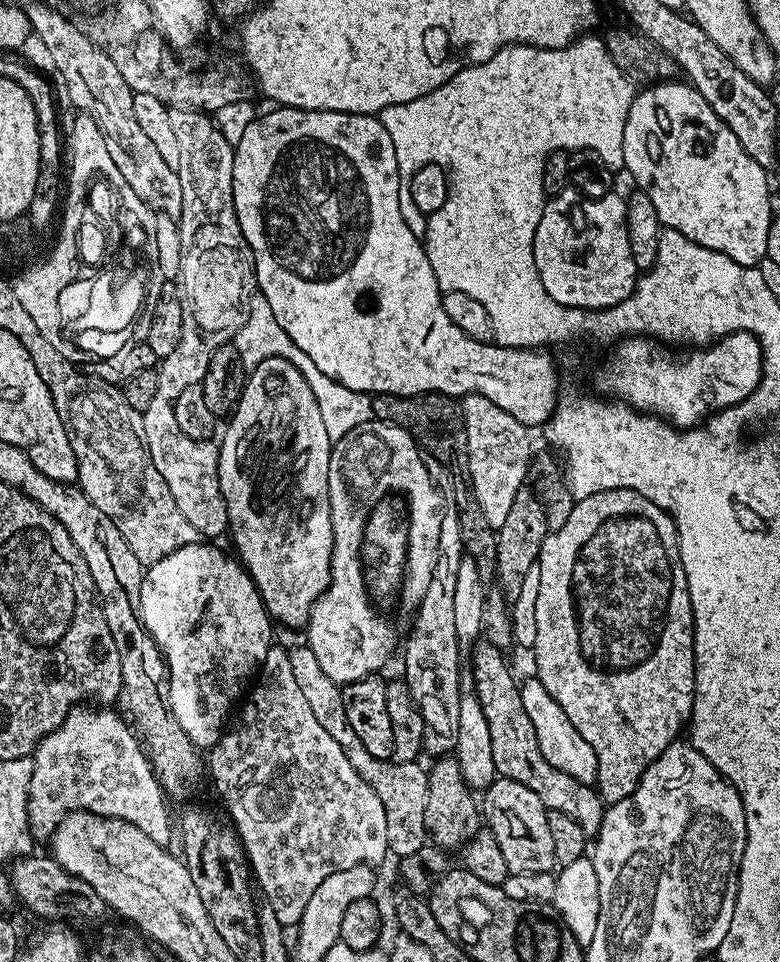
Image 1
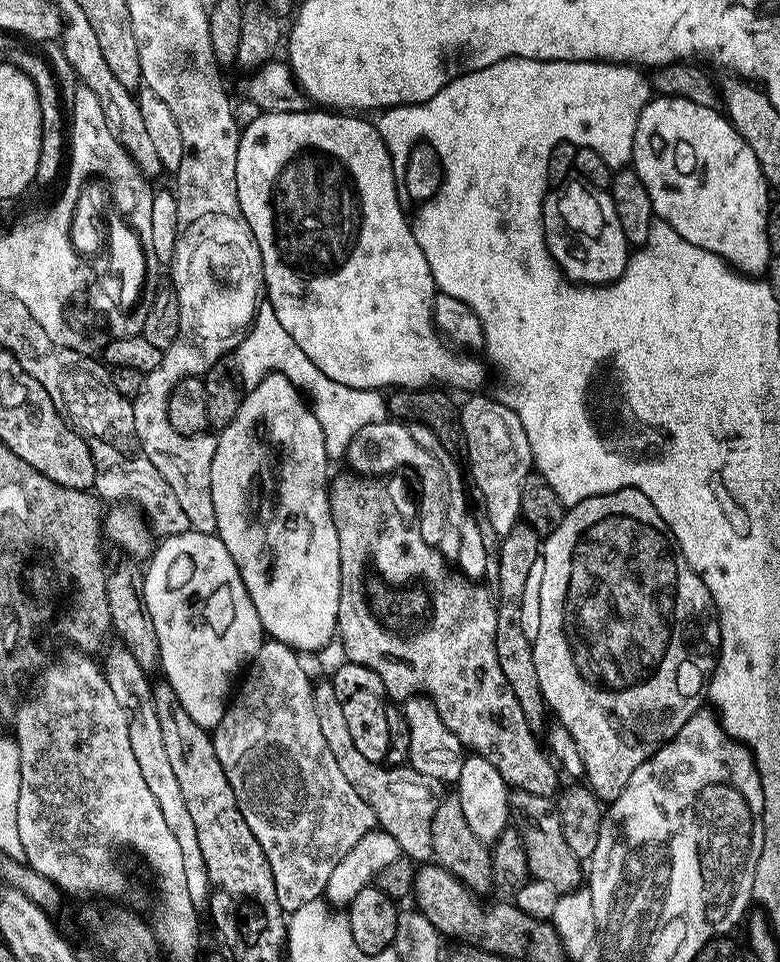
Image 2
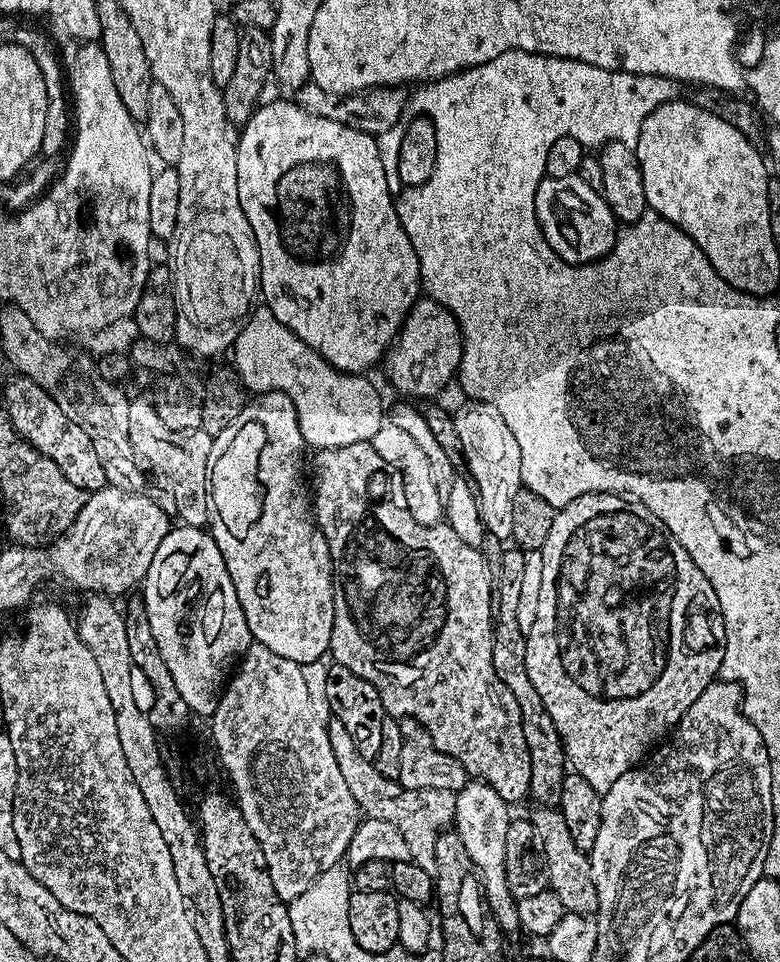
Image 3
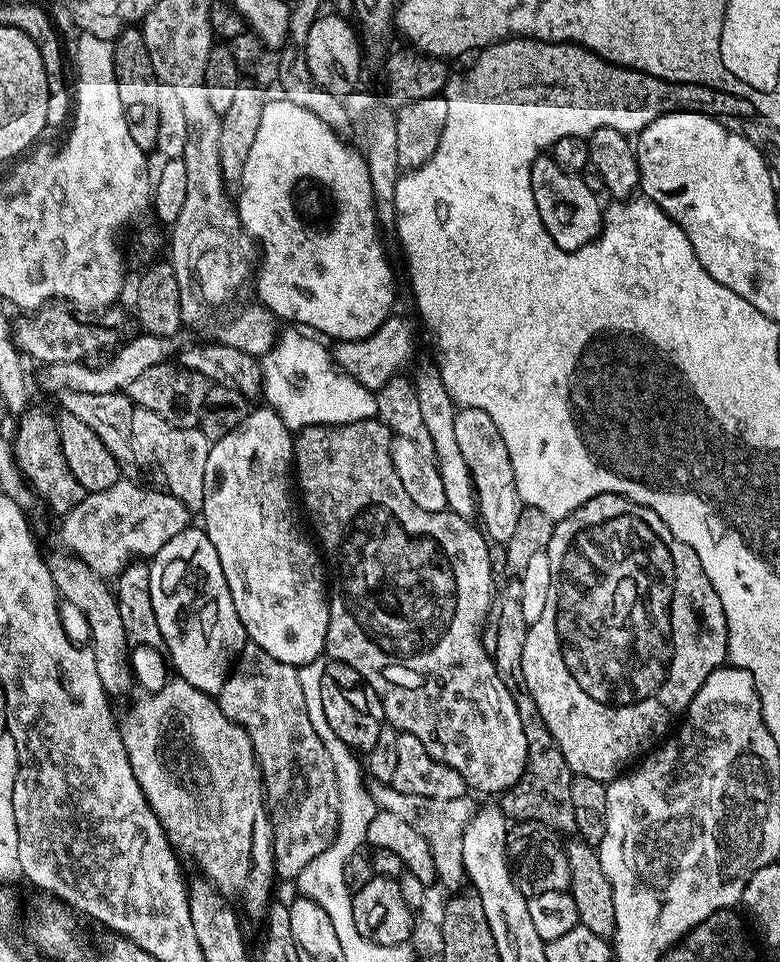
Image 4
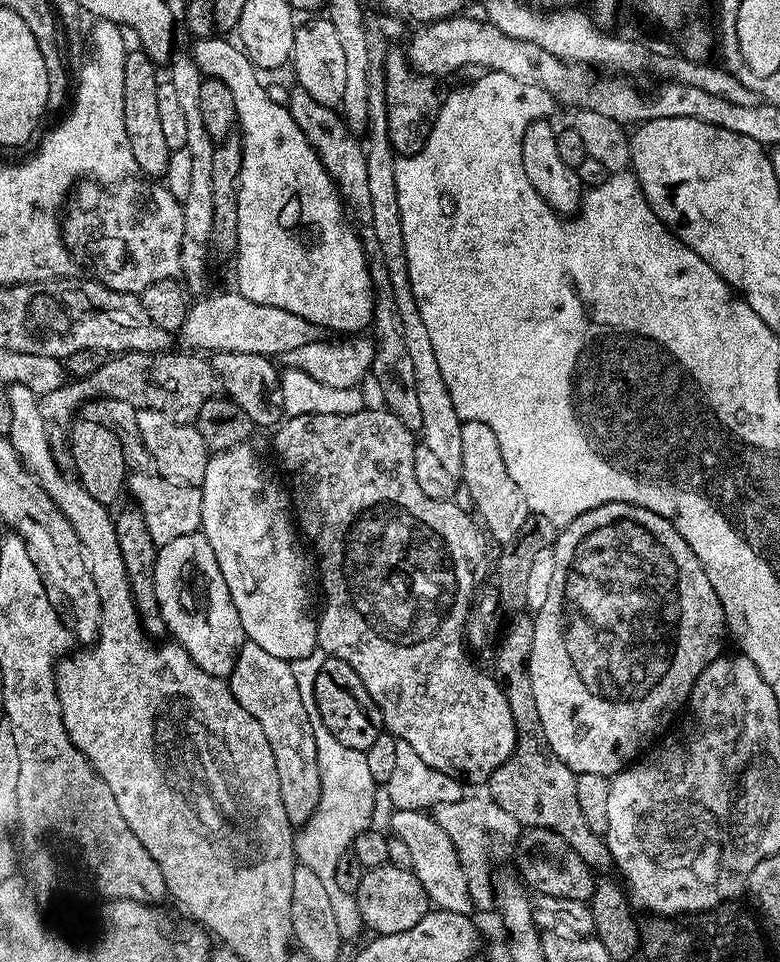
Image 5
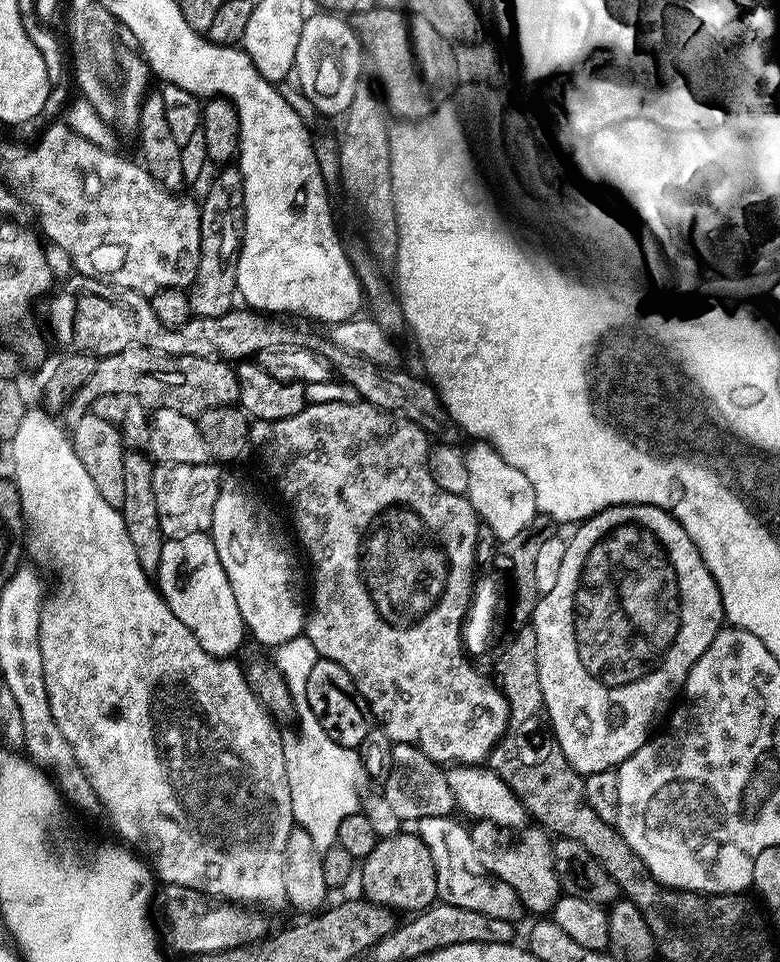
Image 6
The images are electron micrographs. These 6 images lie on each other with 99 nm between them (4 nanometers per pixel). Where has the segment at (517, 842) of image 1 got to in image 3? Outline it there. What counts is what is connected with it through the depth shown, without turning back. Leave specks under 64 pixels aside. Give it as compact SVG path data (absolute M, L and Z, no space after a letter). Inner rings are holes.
M536 806L530 813L530 819L536 839L544 849L544 861L548 864L548 888L558 898L562 898L565 912L576 912L580 916L592 916L598 907L598 890L592 877L592 861L589 853L578 850L574 838L566 826L566 818L562 818L559 807Z

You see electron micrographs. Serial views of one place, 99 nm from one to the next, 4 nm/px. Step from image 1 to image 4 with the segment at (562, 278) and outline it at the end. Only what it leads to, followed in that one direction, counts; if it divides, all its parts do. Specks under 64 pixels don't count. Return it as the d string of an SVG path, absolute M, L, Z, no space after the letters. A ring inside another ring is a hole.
M537 155L528 169L528 186L534 194L534 206L540 220L546 226L550 238L562 250L573 252L595 240L600 234L602 223L601 197L575 172L567 172L558 167L551 155Z

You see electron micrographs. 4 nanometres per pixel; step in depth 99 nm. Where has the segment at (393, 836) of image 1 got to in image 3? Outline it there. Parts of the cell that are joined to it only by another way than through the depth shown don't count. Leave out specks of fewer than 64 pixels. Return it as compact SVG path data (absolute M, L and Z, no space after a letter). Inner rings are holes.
M331 717L327 725L338 770L341 771L346 786L349 787L351 797L358 802L361 813L367 819L390 822L396 826L410 849L412 860L421 866L422 870L435 875L437 838L455 821L456 793L450 790L414 790L402 787L399 781L380 775L373 761L362 758L362 754L355 749L354 742L350 741L346 726L336 717Z

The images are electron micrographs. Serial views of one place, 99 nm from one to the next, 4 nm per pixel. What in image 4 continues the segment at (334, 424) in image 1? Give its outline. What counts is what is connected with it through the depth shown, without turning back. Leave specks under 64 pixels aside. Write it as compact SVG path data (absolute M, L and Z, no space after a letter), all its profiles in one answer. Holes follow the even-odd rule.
M304 330L292 331L296 332L281 331L272 349L260 360L264 379L262 396L268 399L265 400L267 407L273 408L285 426L293 430L373 419L376 416L375 391L337 368L331 351L324 349L315 335Z

